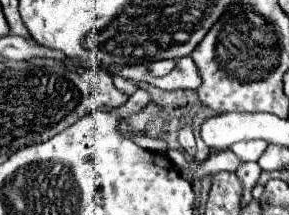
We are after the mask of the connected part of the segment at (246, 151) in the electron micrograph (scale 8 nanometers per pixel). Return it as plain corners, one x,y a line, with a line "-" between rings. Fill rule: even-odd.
249,140
249,142
239,142
231,146
231,150
245,162
249,160
257,162
259,156
265,152
265,148
267,148
267,142
261,142
261,140

